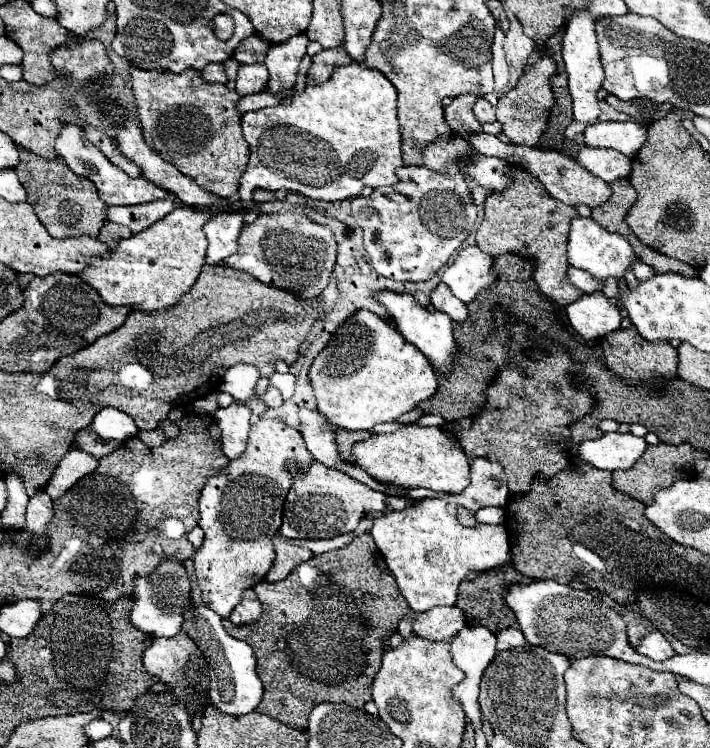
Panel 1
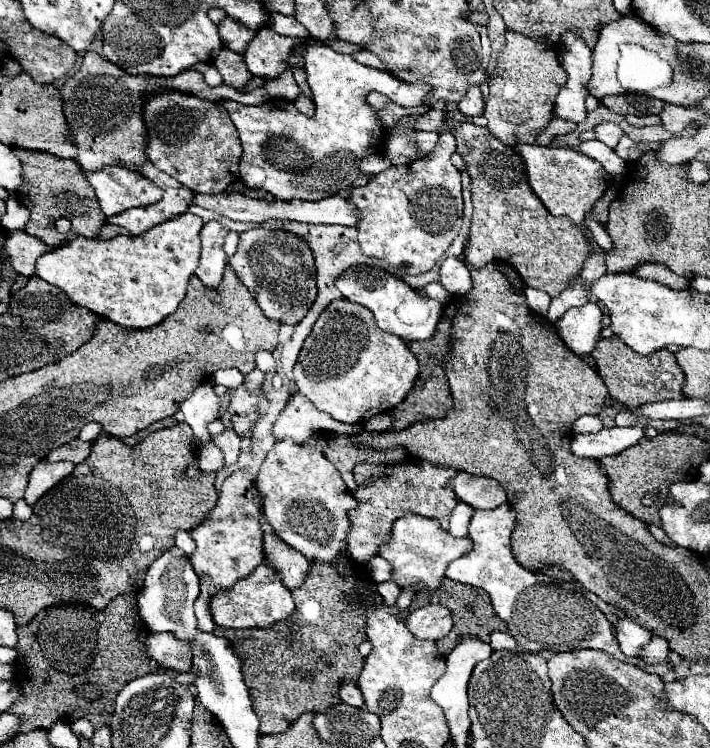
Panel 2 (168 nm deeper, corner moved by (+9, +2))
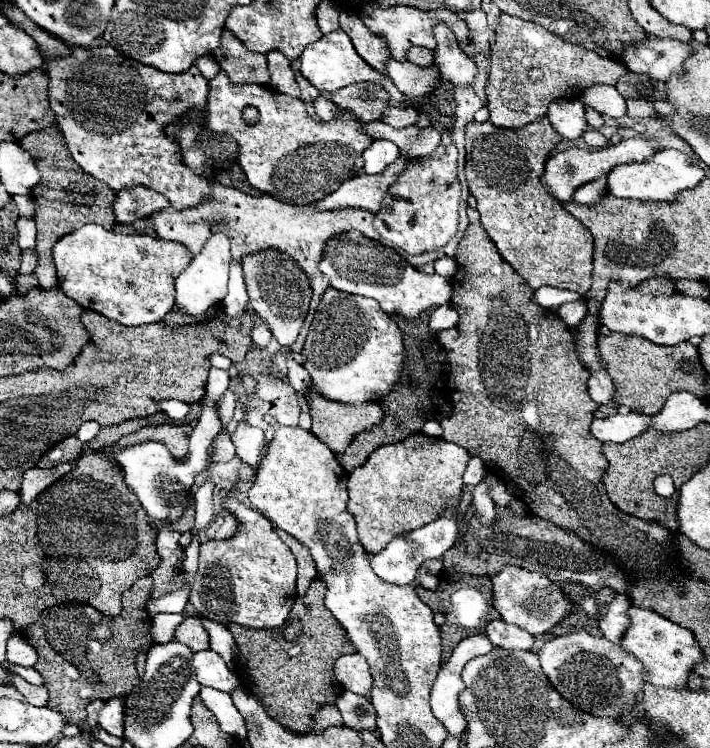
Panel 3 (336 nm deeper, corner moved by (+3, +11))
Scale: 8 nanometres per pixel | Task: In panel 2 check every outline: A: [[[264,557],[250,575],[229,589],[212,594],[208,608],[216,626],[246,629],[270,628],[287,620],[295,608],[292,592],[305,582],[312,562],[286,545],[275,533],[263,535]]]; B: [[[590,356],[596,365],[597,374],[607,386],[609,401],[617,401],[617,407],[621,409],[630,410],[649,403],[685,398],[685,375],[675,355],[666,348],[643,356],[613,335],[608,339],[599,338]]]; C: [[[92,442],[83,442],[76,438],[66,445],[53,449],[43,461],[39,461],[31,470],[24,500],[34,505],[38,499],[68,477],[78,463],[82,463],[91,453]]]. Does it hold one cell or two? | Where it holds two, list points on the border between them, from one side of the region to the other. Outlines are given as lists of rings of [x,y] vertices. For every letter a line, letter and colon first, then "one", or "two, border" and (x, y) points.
A: two, border (265, 554), (269, 564), (280, 575), (284, 584), (292, 591)
B: one
C: two, border (44, 459), (50, 461), (68, 460), (75, 465)

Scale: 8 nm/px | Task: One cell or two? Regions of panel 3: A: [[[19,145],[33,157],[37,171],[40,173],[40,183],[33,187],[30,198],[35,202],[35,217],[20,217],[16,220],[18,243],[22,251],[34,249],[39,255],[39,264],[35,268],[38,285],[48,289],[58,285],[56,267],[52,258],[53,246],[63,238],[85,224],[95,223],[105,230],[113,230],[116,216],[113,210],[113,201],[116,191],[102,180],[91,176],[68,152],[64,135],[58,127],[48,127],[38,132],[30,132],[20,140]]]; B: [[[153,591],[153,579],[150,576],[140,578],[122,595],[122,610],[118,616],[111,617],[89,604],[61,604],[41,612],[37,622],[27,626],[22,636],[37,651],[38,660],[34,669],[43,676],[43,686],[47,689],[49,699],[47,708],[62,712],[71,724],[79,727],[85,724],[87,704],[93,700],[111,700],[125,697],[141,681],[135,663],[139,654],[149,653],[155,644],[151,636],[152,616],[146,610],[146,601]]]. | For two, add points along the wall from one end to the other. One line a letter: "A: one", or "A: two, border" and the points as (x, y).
A: two, border (34, 218), (35, 233), (34, 248)
B: one

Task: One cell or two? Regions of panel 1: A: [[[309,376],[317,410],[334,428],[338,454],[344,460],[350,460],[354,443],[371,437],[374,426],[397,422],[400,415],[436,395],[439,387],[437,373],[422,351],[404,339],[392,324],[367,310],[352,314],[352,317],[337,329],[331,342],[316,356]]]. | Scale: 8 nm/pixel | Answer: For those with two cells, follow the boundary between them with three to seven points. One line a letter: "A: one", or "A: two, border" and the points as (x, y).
A: two, border (334, 429), (338, 427), (347, 430), (366, 430), (370, 432)

